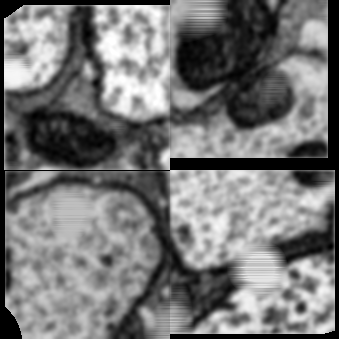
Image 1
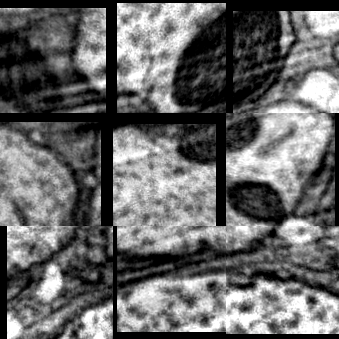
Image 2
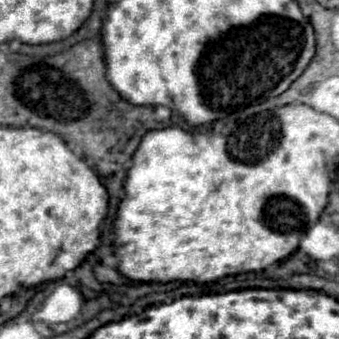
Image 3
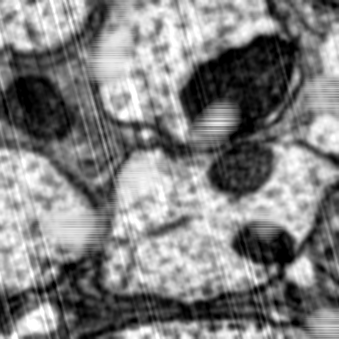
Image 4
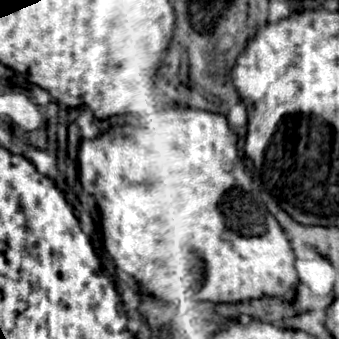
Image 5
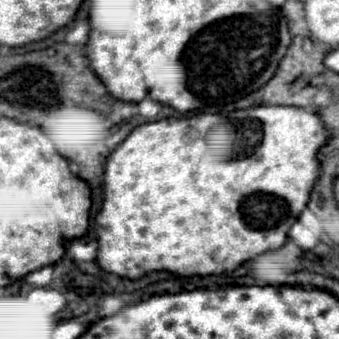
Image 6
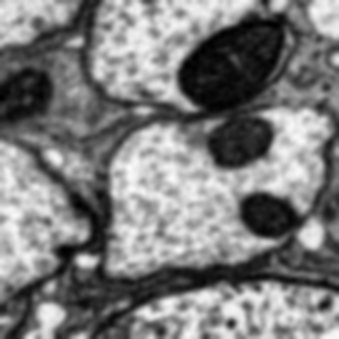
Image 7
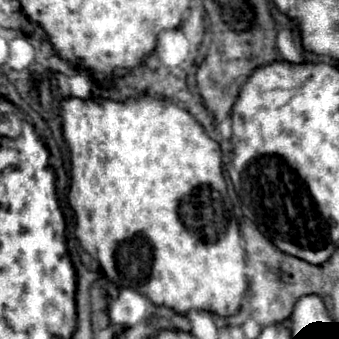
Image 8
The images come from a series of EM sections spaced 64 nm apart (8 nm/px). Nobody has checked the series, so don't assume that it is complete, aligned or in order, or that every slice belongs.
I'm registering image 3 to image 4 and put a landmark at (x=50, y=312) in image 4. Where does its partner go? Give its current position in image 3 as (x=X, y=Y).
(x=63, y=297)

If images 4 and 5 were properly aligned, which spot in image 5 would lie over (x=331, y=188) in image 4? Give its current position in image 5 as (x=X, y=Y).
(x=274, y=304)

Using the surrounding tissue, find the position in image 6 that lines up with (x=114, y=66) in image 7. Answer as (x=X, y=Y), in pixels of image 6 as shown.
(x=114, y=57)

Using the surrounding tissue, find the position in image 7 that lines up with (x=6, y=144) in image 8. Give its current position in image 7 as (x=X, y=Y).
(x=134, y=337)

